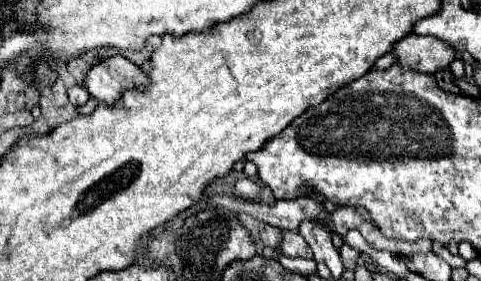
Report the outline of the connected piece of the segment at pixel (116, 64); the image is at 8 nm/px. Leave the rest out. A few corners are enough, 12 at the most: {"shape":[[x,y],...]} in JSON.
{"shape":[[114,55],[86,73],[84,87],[112,105],[122,91],[146,87],[148,77]]}

